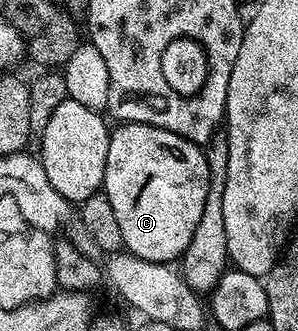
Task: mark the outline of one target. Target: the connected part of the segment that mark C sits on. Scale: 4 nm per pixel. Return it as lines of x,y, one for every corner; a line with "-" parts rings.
122,123
117,128
111,132
108,143
102,189
108,195
108,203
112,203
112,212
120,223
125,252
145,261
177,262
192,243
192,235
199,226
208,196
210,175
203,146
194,145
172,131
151,125

